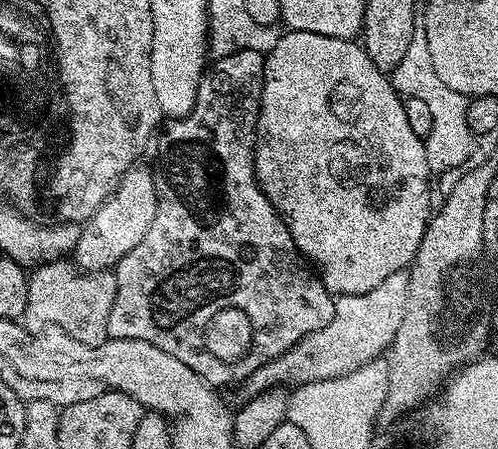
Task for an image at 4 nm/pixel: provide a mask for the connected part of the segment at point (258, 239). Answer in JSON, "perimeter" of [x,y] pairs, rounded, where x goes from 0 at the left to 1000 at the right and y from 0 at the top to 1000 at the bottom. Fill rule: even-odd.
{"perimeter":[[[484,111],[458,125],[442,125],[430,136],[432,145],[418,149],[400,176],[400,198],[392,212],[392,234],[382,254],[371,265],[351,263],[341,269],[335,287],[325,287],[327,305],[319,312],[319,323],[311,330],[311,365],[307,381],[311,385],[311,421],[319,434],[315,450],[315,477],[307,486],[307,503],[299,503],[299,521],[243,575],[243,584],[231,590],[227,604],[231,626],[235,628],[235,664],[227,673],[227,690],[219,690],[219,726],[215,728],[217,751],[225,757],[289,757],[315,780],[331,780],[355,806],[371,806],[388,833],[396,833],[404,844],[416,849],[426,864],[446,869],[454,855],[486,857],[524,815],[532,815],[548,797],[572,788],[572,780],[586,775],[604,753],[618,748],[629,735],[645,735],[661,726],[661,708],[669,708],[673,688],[673,668],[667,653],[659,650],[657,639],[649,635],[647,624],[620,595],[618,581],[606,561],[588,539],[580,512],[568,501],[568,488],[552,474],[552,463],[540,450],[540,441],[520,419],[520,405],[512,399],[512,352],[508,345],[508,276],[496,269],[496,256],[518,252],[520,220],[528,216],[528,145],[532,140],[530,118],[516,111]],[[454,686],[474,686],[490,693],[506,719],[506,771],[482,795],[480,802],[466,806],[446,804],[428,786],[416,782],[410,766],[414,726],[438,693]]]}

